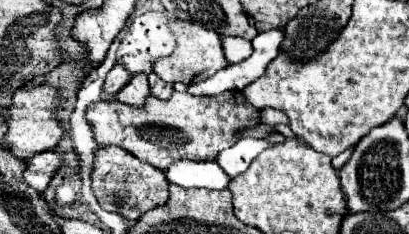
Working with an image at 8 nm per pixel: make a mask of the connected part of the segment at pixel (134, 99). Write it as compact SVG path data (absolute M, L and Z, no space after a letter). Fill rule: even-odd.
M134 74L132 80L116 94L116 98L122 102L122 104L128 104L128 106L138 106L142 108L150 96L150 86L148 86L148 76L146 74Z

